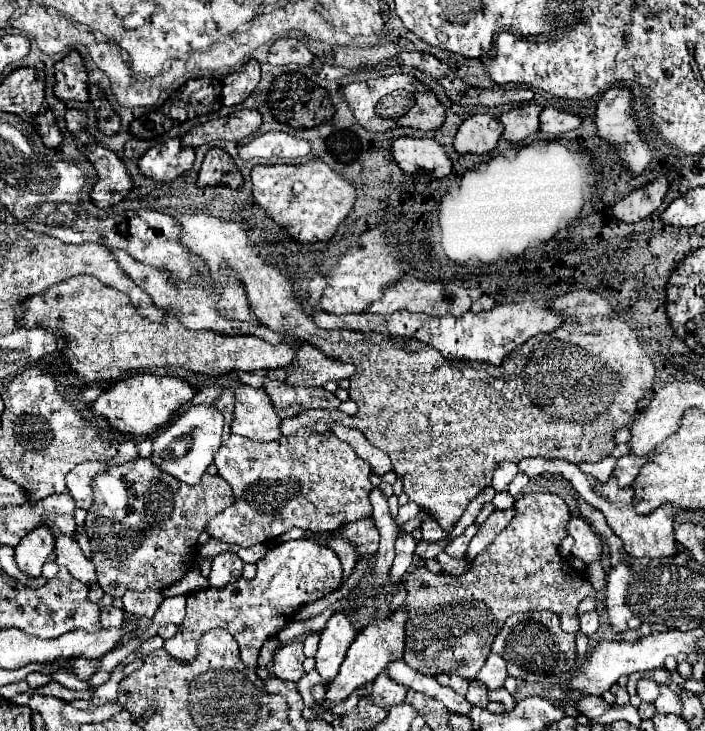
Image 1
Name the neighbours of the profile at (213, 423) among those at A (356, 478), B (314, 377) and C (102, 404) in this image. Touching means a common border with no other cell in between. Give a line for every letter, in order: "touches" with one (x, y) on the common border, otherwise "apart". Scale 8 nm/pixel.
A: touches (216, 451)
B: apart
C: touches (168, 424)

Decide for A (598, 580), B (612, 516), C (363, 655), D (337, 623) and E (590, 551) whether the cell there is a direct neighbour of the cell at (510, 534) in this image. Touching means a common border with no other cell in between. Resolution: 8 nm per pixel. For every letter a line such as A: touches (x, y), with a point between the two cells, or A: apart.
A: touches (589, 581)
B: apart
C: touches (405, 630)
D: apart
E: touches (566, 524)

